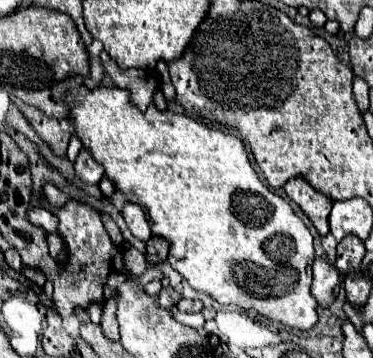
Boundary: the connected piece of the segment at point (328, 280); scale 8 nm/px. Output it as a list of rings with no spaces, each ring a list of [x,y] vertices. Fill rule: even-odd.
[[[317,257],[313,261],[313,285],[311,291],[321,307],[329,307],[335,297],[339,295],[341,287],[341,277],[335,265],[331,265],[327,259]]]

